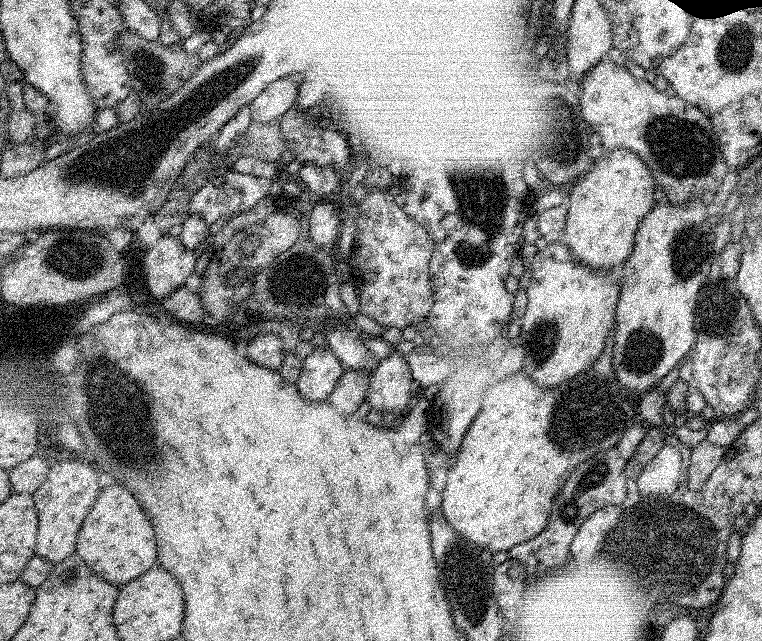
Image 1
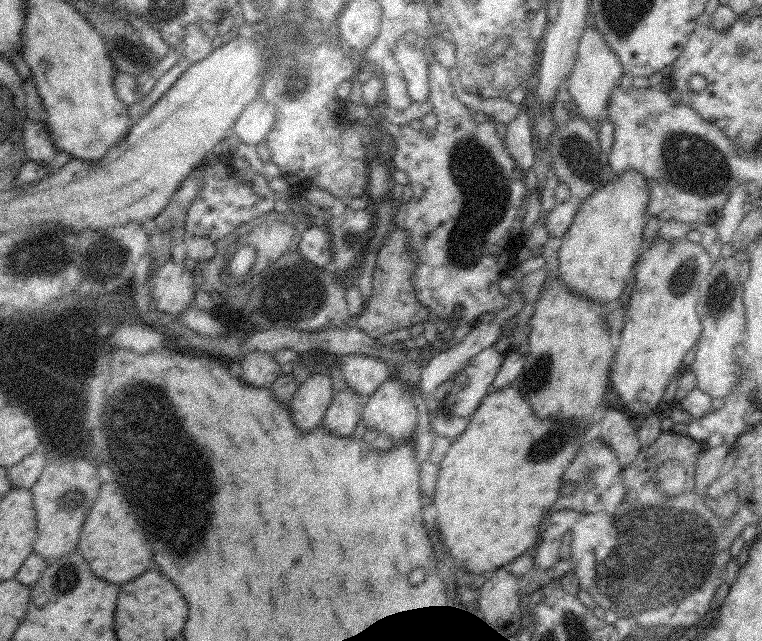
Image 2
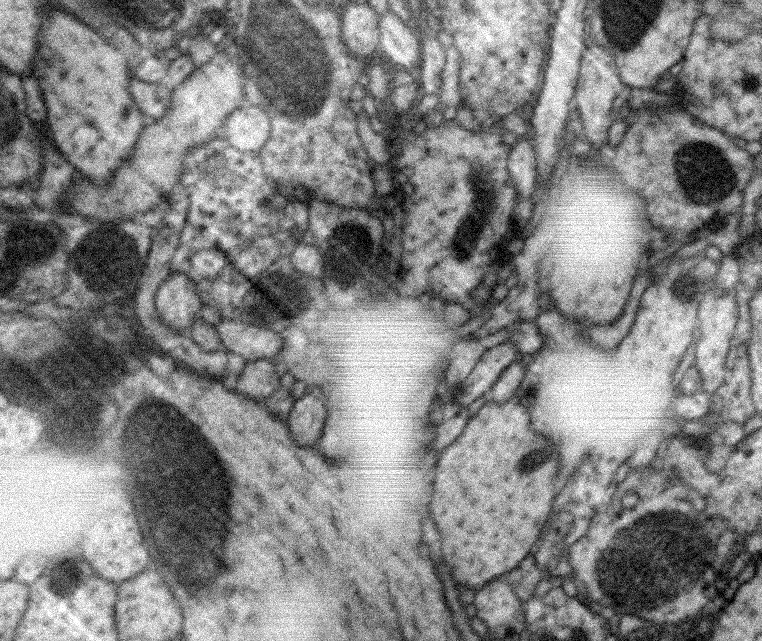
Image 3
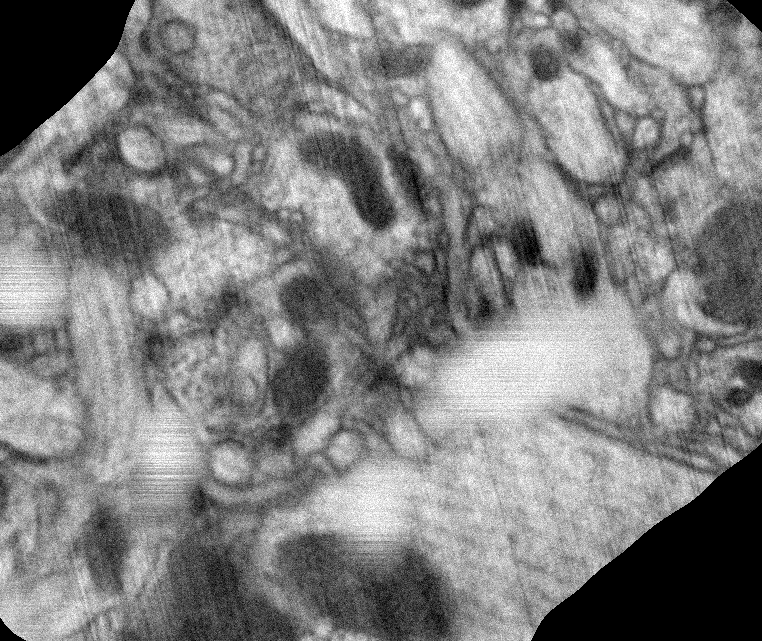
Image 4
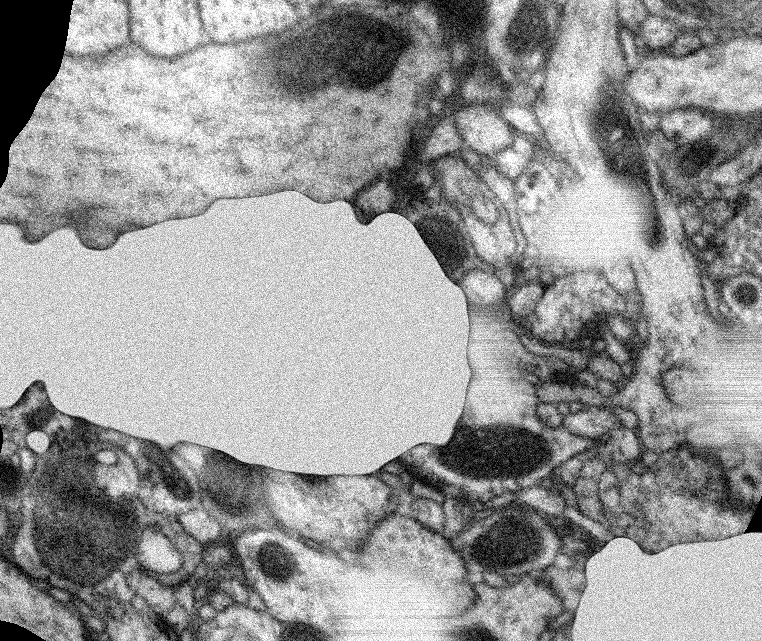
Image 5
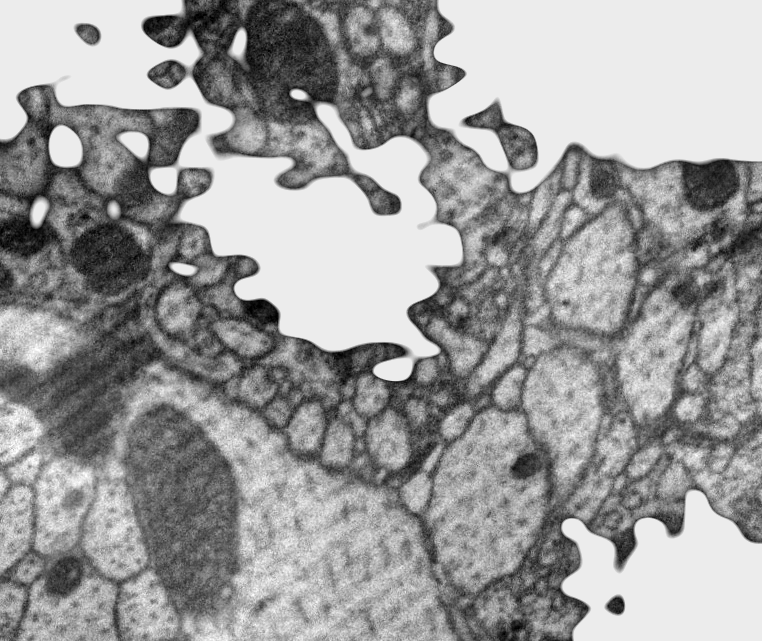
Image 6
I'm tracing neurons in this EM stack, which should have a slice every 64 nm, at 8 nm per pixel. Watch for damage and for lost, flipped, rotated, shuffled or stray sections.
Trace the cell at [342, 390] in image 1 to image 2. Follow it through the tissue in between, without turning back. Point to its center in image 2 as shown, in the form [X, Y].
[345, 416]

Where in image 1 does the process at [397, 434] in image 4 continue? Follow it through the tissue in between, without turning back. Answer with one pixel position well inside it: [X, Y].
[324, 373]

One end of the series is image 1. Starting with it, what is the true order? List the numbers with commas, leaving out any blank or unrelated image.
1, 5, 2, 4, 3, 6

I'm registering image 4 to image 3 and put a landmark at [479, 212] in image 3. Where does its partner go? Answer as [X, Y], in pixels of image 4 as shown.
[360, 176]

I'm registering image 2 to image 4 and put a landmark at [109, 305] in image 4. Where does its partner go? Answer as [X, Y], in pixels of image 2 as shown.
[220, 101]

